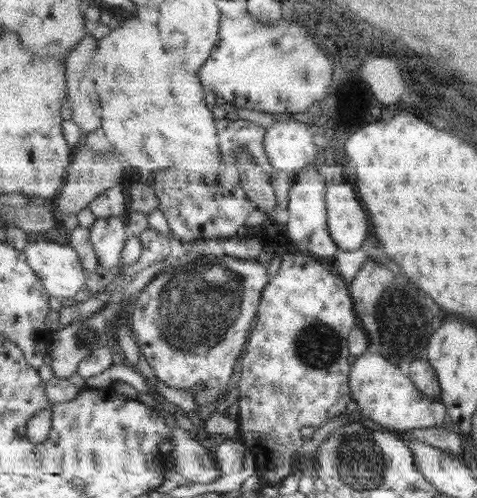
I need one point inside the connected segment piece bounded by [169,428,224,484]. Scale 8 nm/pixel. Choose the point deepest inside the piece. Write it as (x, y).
(191, 460)

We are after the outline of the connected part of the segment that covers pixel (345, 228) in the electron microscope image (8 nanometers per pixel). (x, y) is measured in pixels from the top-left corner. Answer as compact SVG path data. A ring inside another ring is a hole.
M349 180L347 184L333 184L327 192L329 200L329 218L331 218L331 237L335 239L340 251L357 251L369 236L370 216L358 196L355 186Z

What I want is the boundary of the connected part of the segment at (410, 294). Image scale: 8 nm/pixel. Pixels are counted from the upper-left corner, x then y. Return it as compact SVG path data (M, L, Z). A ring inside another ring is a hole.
M373 258L366 260L349 287L358 312L359 325L368 332L371 347L375 352L381 353L397 365L401 362L411 364L417 359L427 359L428 344L437 331L435 316L429 318L433 312L431 308L435 308L431 296L423 294L417 284L415 288L411 288L409 278L403 278L389 268L379 266L379 262ZM375 346L379 346L379 350L375 350Z

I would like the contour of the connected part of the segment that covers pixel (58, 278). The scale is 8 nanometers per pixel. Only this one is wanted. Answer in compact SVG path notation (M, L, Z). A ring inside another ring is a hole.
M43 237L30 243L24 253L29 265L35 269L39 278L42 279L46 291L51 297L72 299L87 286L87 280L89 280L87 269L83 267L80 253L69 244L57 244L57 242L52 242Z

